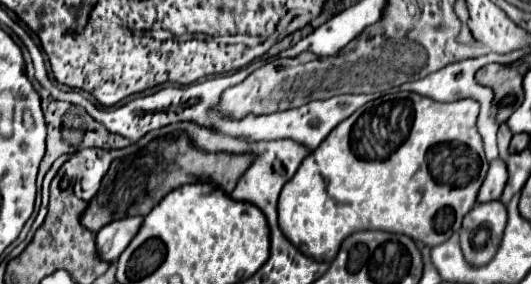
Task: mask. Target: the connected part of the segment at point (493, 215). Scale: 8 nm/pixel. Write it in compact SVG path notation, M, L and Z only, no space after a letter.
M500 201L476 203L464 217L460 229L460 247L472 267L486 265L500 245L506 227L506 207Z

